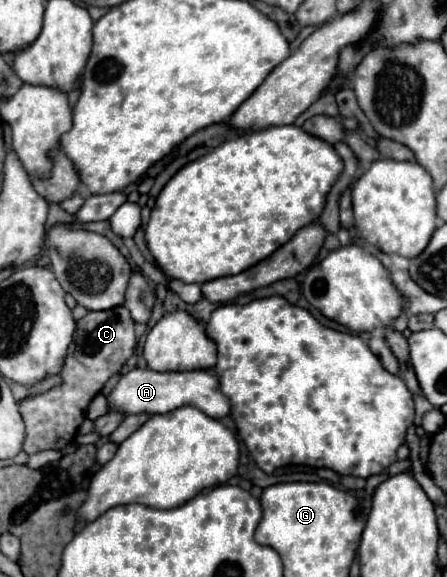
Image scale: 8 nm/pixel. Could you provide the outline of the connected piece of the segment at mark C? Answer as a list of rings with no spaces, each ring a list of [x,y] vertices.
[[[123,305],[107,311],[89,311],[83,319],[77,321],[75,339],[69,345],[69,353],[61,369],[63,385],[53,387],[45,395],[29,397],[19,403],[19,411],[25,421],[25,441],[23,441],[25,453],[63,449],[73,441],[77,427],[85,419],[85,411],[91,399],[103,389],[103,385],[111,375],[121,371],[125,361],[133,355],[133,349],[137,345],[133,327],[135,321],[131,319],[131,313]]]

